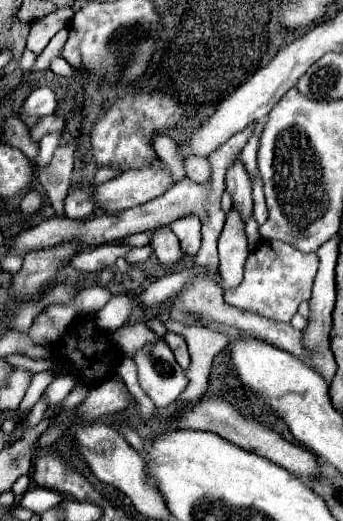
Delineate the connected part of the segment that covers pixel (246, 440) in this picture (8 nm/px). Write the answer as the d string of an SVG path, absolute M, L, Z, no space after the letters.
M204 399L196 405L190 405L186 407L182 413L180 413L180 427L182 429L200 429L200 431L212 431L216 435L220 435L222 439L246 449L246 451L252 451L260 457L266 457L270 459L272 463L292 471L296 477L304 479L304 481L312 481L312 477L320 477L322 475L322 465L318 463L316 455L300 445L294 445L294 443L288 443L284 441L276 431L272 431L270 427L262 425L260 421L254 421L252 417L248 415L242 415L230 401L224 401L224 399Z

